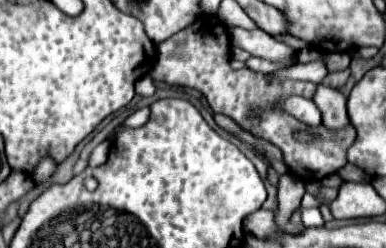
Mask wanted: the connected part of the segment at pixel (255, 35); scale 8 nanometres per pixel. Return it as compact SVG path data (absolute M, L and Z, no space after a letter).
M233 27L230 29L230 40L232 46L250 51L252 55L258 55L258 57L274 61L274 63L288 61L296 55L296 51L290 45L274 39L272 35L268 35L262 29L246 31L246 29Z

